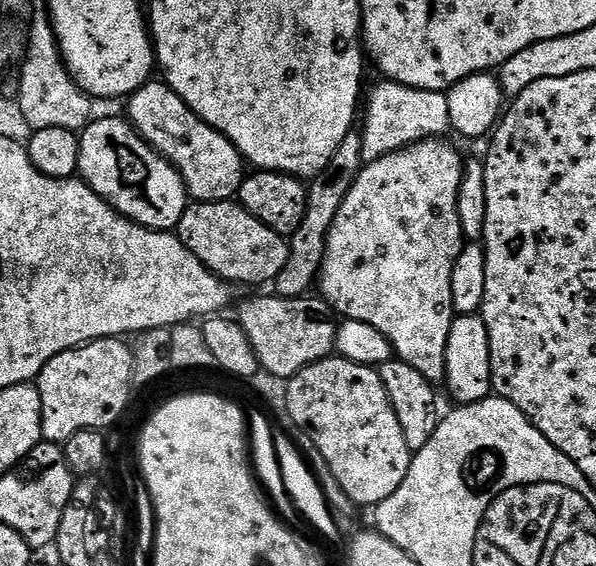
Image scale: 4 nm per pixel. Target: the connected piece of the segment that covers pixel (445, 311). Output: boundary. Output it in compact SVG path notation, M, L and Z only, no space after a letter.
M443 137L423 138L405 150L382 156L370 166L376 170L376 210L372 210L371 169L361 169L350 192L328 229L324 253L318 271L318 294L344 320L362 320L378 328L390 340L393 355L399 361L418 368L433 384L444 382L446 340L454 317L450 280L454 260L466 245L460 227L460 173L464 166L460 154Z

